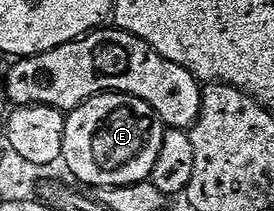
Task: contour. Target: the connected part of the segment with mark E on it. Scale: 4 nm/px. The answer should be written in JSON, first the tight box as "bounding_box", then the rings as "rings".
{"bounding_box":[62,93,165,189],"rings":[[[100,93],[97,97],[83,101],[65,116],[62,165],[81,181],[79,182],[81,186],[92,185],[91,187],[96,189],[105,189],[142,183],[152,176],[158,151],[162,149],[165,128],[164,122],[156,114],[154,107],[150,107],[150,103],[132,97],[128,93]]]}

